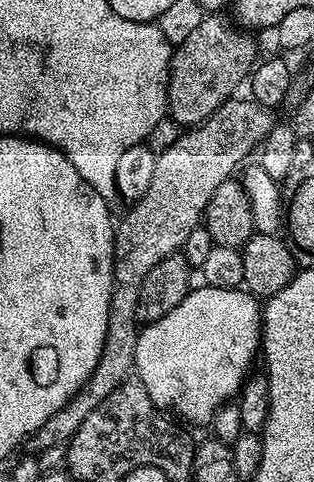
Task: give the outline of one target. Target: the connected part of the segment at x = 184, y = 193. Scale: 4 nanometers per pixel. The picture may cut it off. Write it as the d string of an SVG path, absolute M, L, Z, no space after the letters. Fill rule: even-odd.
M250 96L239 97L228 98L226 102L219 105L217 112L213 112L213 116L205 119L200 126L184 129L180 133L183 134L180 138L173 139L163 151L160 149L156 153L153 180L150 181L149 188L145 189L145 194L141 195L139 200L130 207L132 210L120 222L118 219L117 225L114 227L115 287L111 289L109 324L105 344L101 350L101 360L97 360L97 368L93 370L89 380L82 388L60 410L53 412L53 416L41 428L35 430L31 437L31 444L34 444L37 449L43 450L66 445L76 434L77 428L81 424L85 424L89 412L93 412L93 408L97 408L97 404L101 404L101 400L105 400L105 396L109 396L109 392L113 392L132 377L137 356L137 340L141 329L140 323L137 321L137 304L141 284L145 284L145 276L149 276L150 270L157 264L161 264L161 260L165 260L165 256L182 251L185 240L189 240L189 232L200 229L209 200L213 200L213 192L217 192L217 188L221 188L223 181L232 177L236 173L234 170L238 171L248 161L248 159L246 160L247 153L251 149L252 153L256 147L262 144L265 136L269 136L271 129L277 125L276 111L272 107L263 106Z

